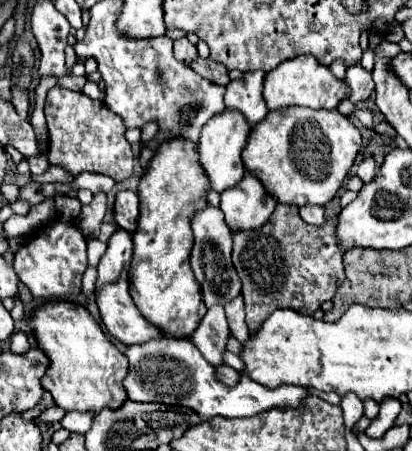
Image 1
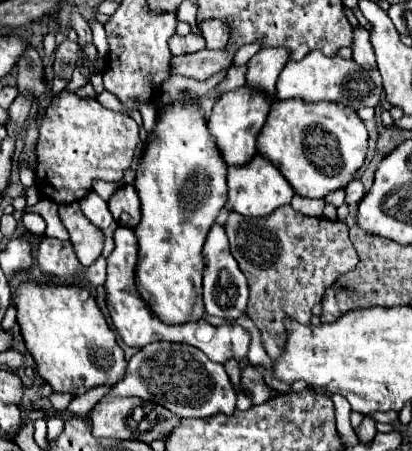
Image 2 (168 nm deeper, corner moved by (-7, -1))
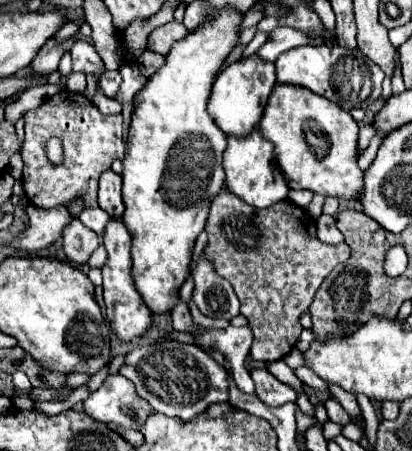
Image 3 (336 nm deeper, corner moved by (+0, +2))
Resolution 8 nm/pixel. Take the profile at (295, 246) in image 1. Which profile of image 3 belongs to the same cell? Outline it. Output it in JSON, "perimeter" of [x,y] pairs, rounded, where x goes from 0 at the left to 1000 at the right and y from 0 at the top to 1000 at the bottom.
{"perimeter":[[[549,415],[510,450],[500,517],[505,517],[505,543],[495,552],[495,565],[519,588],[519,601],[563,627],[587,676],[583,694],[602,707],[602,725],[617,738],[607,792],[617,800],[641,800],[641,805],[694,792],[718,769],[718,756],[733,738],[728,703],[748,690],[777,627],[801,610],[801,601],[816,588],[835,583],[850,570],[845,543],[840,539],[791,543],[772,534],[762,486],[748,481],[738,463],[718,459],[699,441],[684,441],[680,450],[650,463],[621,463],[583,446]]]}

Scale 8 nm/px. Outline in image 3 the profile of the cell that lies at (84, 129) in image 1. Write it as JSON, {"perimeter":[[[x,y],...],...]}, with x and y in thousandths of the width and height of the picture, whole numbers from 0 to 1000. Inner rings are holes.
{"perimeter":[[[146,202],[92,242],[58,255],[63,313],[53,322],[58,388],[53,415],[68,446],[97,463],[126,463],[141,455],[170,459],[170,450],[199,437],[204,459],[238,459],[233,419],[248,379],[267,375],[277,353],[301,353],[296,255],[248,255],[199,206]],[[117,304],[146,304],[155,317],[155,361],[117,366],[107,348],[107,313]]]}

